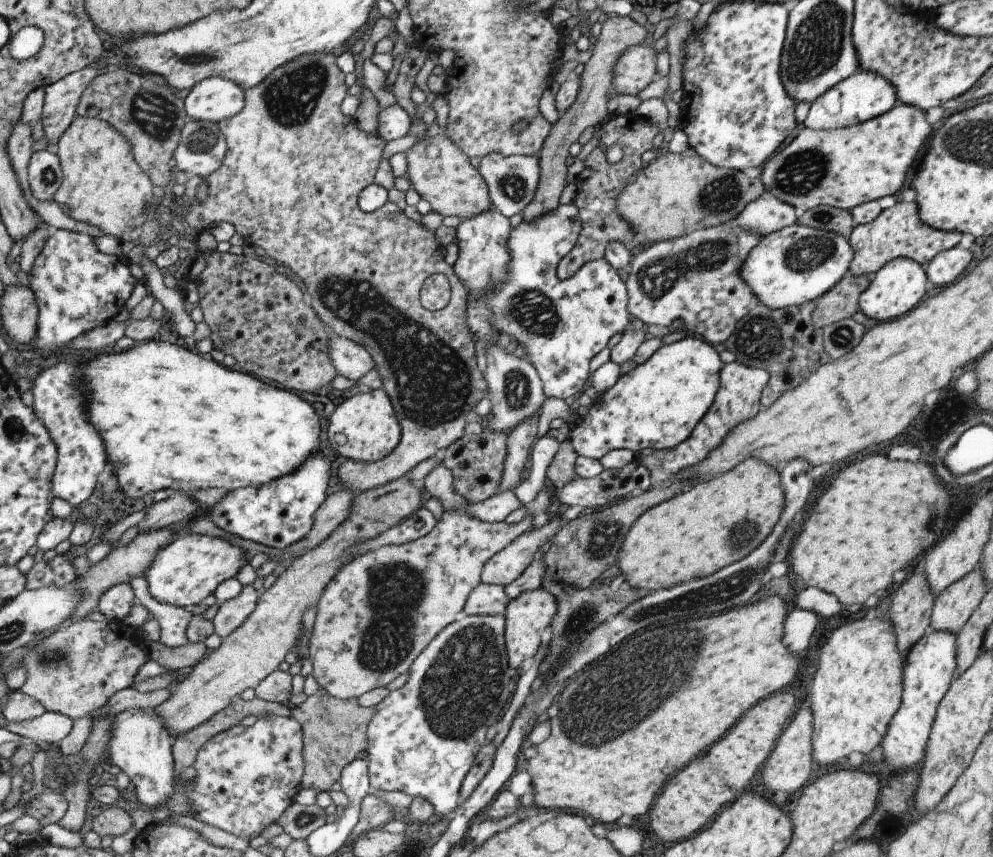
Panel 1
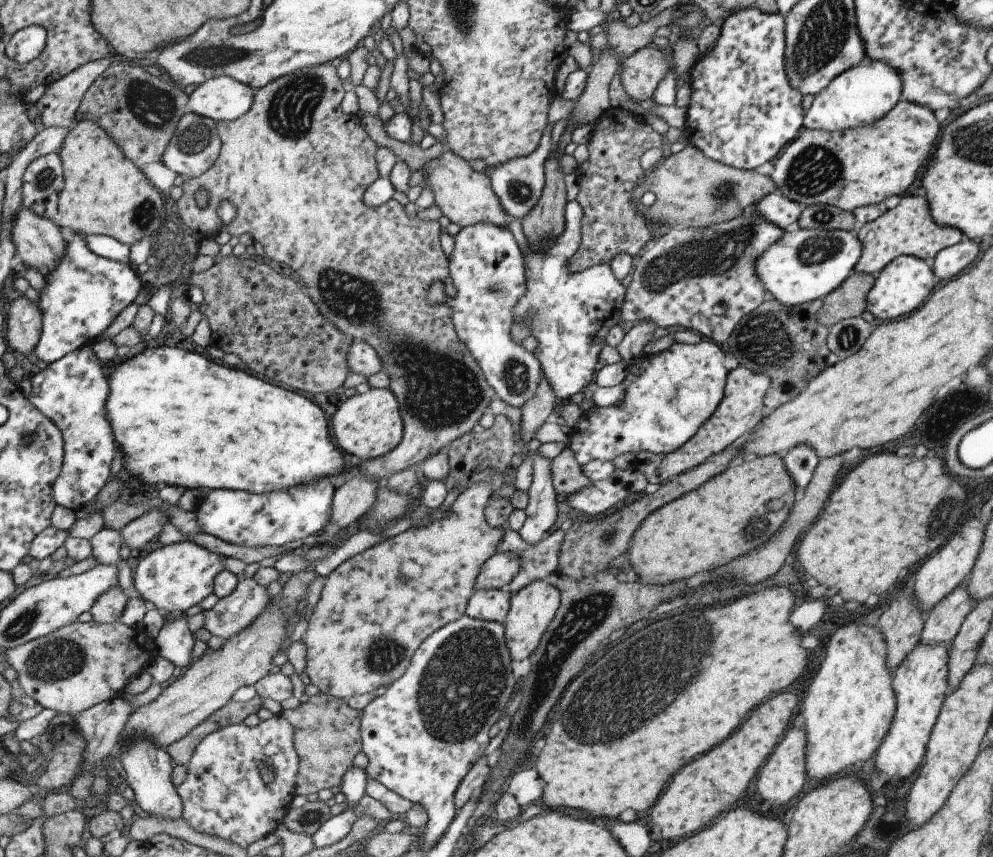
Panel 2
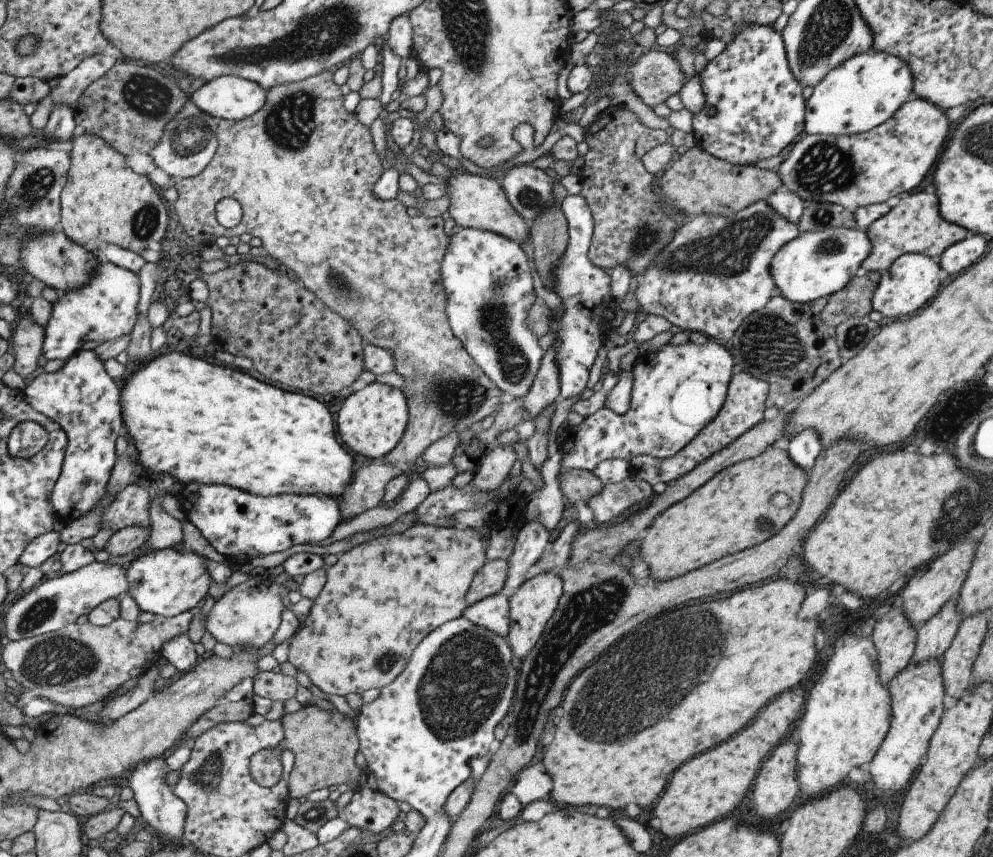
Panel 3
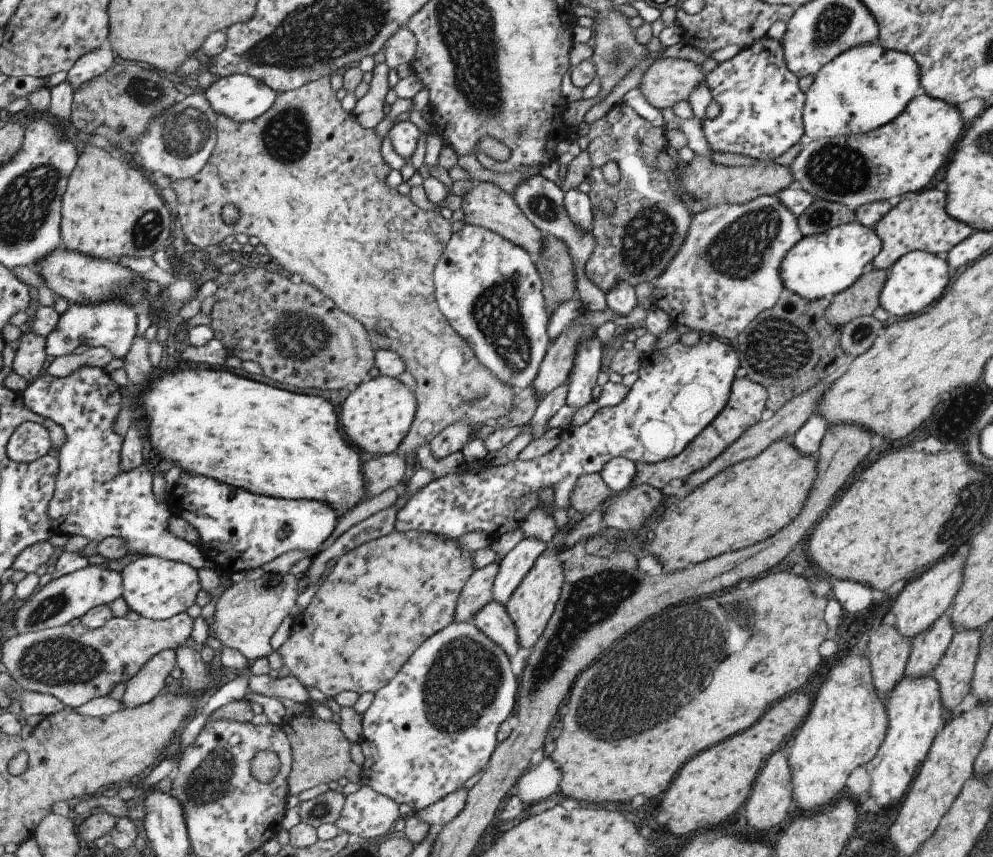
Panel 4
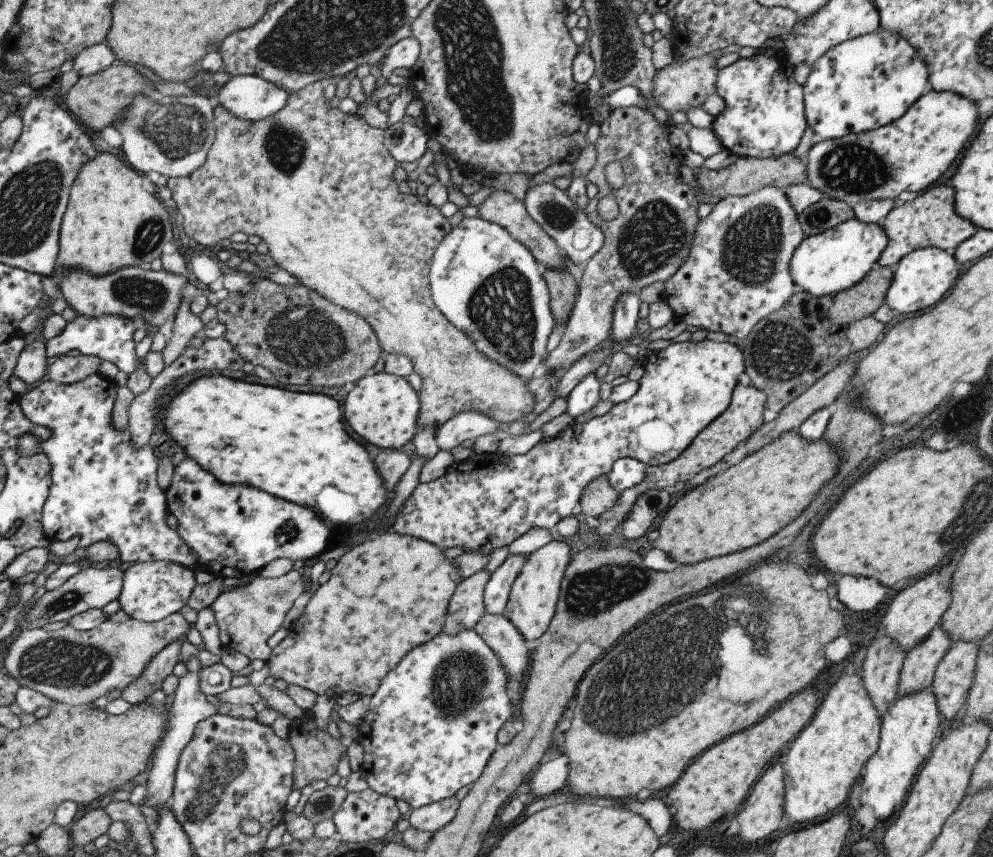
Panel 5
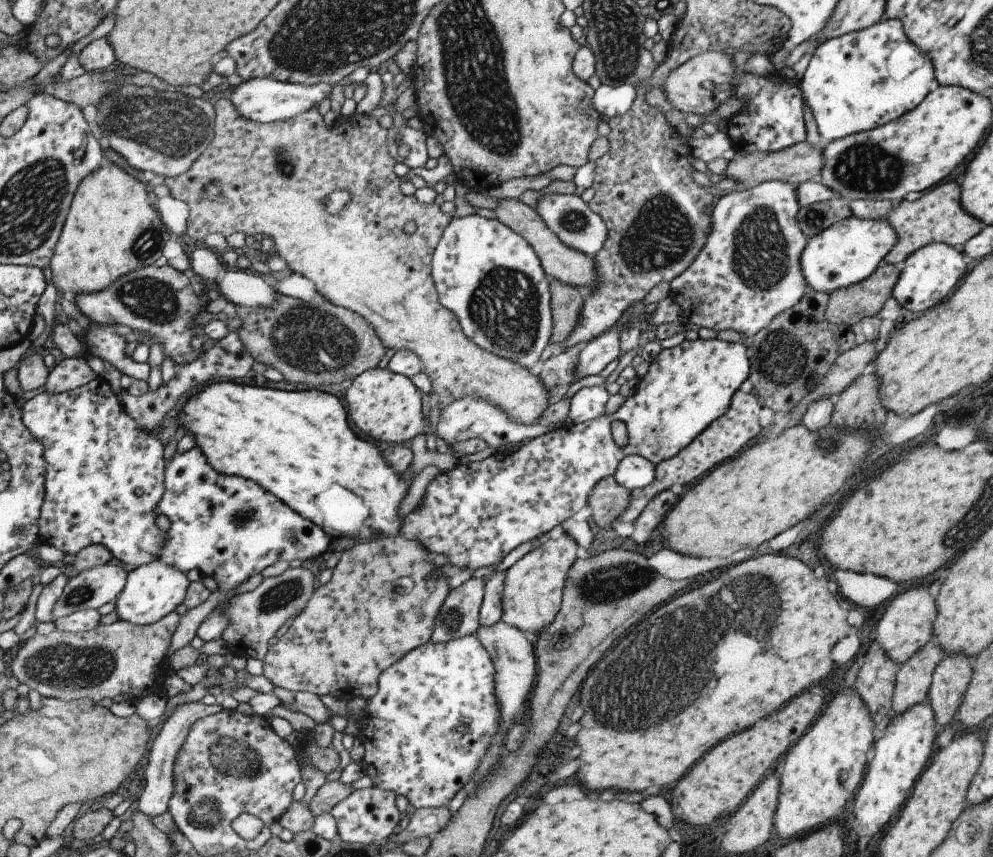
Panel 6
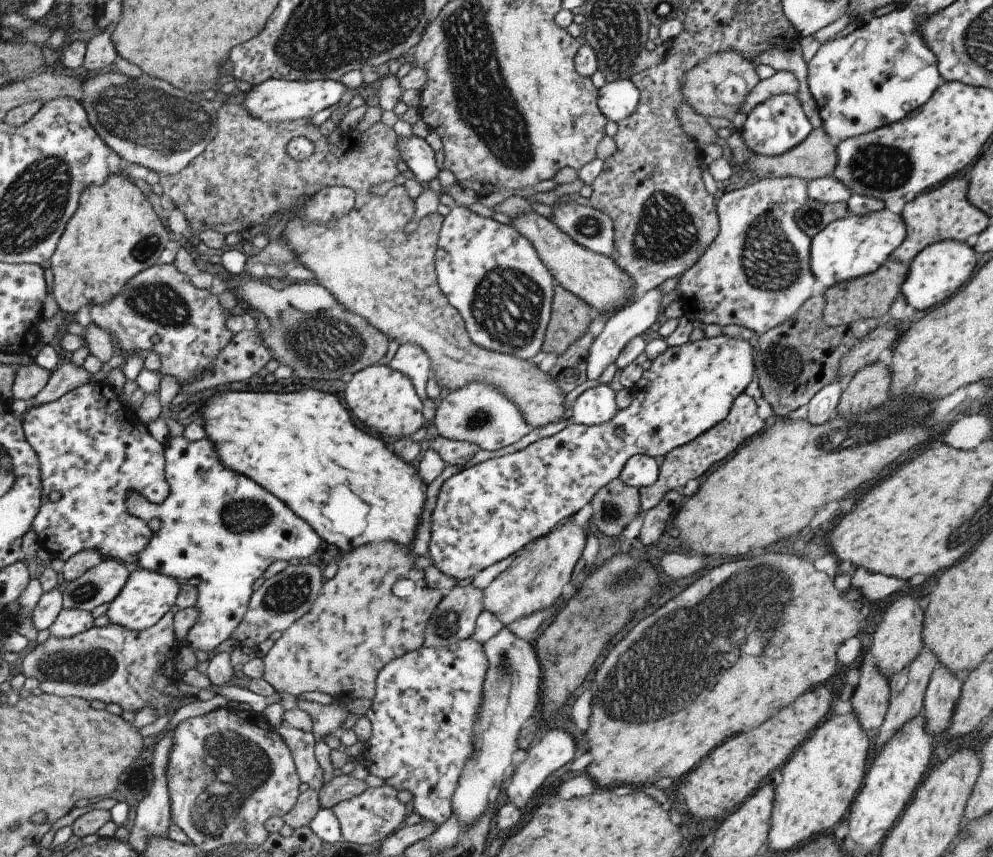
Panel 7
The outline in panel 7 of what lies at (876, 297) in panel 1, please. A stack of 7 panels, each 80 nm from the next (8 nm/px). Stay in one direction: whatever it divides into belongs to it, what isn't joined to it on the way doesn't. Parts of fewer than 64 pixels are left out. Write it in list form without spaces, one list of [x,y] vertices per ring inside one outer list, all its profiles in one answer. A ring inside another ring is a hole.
[[[934,242],[919,251],[908,262],[906,277],[899,287],[899,292],[903,294],[906,304],[915,310],[927,310],[943,302],[951,294],[955,294],[961,288],[961,284],[967,280],[973,264],[975,264],[975,254],[971,250],[970,242]]]

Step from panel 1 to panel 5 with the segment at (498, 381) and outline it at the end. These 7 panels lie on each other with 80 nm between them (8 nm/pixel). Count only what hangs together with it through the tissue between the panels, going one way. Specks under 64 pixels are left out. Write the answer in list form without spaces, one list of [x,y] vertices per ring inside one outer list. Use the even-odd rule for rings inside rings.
[[[479,217],[463,218],[453,229],[450,229],[445,238],[441,239],[439,246],[435,249],[428,272],[428,281],[432,301],[435,303],[437,310],[457,329],[460,330],[467,338],[470,338],[475,348],[486,356],[491,362],[505,367],[505,370],[517,375],[520,379],[527,382],[535,372],[535,369],[543,364],[543,354],[545,354],[545,342],[547,336],[553,328],[554,318],[551,316],[550,304],[548,301],[548,292],[546,282],[541,273],[542,268],[533,258],[533,255],[522,244],[519,244],[502,226],[490,223]]]

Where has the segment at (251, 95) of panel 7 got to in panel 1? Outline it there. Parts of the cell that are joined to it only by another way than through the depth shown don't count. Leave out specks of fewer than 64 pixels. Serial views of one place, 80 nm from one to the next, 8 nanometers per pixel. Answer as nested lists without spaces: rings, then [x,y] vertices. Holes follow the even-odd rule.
[[[207,77],[193,86],[182,101],[189,120],[217,123],[242,109],[244,92],[227,79]]]

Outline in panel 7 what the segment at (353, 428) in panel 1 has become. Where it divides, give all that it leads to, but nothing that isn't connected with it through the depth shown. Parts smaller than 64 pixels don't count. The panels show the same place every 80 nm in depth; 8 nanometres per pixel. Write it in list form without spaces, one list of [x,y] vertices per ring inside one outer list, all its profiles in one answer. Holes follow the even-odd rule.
[[[371,365],[351,375],[343,390],[343,400],[355,420],[359,420],[369,430],[375,430],[381,436],[399,436],[409,438],[418,428],[426,424],[429,437],[435,436],[433,421],[426,421],[421,415],[421,399],[414,386],[404,374],[389,368],[388,365]]]

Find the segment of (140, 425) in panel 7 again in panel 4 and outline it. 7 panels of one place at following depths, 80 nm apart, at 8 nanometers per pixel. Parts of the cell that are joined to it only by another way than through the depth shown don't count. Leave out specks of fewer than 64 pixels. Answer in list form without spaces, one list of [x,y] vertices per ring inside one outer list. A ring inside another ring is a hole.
[[[82,366],[66,377],[56,377],[46,373],[30,383],[22,395],[28,409],[45,418],[53,419],[66,432],[66,443],[60,449],[60,471],[49,507],[49,518],[56,533],[83,535],[89,538],[89,541],[97,540],[99,543],[107,537],[120,536],[128,542],[130,550],[128,554],[159,555],[187,563],[192,567],[210,568],[219,578],[225,575],[203,556],[197,546],[169,533],[167,519],[172,514],[165,507],[165,502],[157,502],[153,494],[153,476],[149,468],[141,465],[129,472],[121,472],[119,456],[125,438],[115,432],[115,422],[123,404],[123,396],[121,396],[121,387],[105,369],[98,366]],[[25,422],[18,426],[9,439],[8,455],[19,462],[31,462],[52,451],[54,444],[43,426]]]

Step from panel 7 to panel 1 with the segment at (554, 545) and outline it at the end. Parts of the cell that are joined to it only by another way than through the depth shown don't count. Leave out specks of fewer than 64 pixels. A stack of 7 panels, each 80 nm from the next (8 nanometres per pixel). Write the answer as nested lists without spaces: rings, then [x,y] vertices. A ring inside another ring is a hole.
[[[539,590],[525,591],[512,601],[504,610],[504,645],[510,668],[517,668],[523,660],[533,657],[541,642],[541,632],[549,625],[556,613],[556,600],[551,593]]]

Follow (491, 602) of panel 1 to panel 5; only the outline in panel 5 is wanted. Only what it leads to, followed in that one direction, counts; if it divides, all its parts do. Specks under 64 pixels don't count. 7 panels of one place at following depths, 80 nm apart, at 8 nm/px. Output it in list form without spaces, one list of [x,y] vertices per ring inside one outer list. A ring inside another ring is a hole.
[[[483,613],[472,628],[494,652],[499,659],[500,667],[503,667],[504,673],[508,676],[508,682],[515,676],[522,676],[525,679],[528,666],[530,665],[529,651],[525,649],[525,640],[521,633],[507,620],[502,614],[492,615]]]

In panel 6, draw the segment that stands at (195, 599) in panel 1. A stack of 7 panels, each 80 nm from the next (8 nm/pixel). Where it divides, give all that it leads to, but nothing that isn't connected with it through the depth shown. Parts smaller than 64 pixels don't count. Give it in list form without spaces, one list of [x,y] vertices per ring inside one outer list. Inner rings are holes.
[[[161,561],[141,565],[133,569],[128,576],[127,586],[119,595],[116,612],[120,620],[129,621],[138,625],[152,625],[159,622],[160,618],[173,612],[185,598],[187,578],[183,571],[177,570]]]

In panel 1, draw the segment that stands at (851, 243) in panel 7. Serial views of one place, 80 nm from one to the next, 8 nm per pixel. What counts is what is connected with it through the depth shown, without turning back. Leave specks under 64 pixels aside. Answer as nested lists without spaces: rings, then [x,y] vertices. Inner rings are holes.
[[[795,222],[763,235],[743,259],[738,274],[759,304],[782,309],[813,301],[829,290],[848,271],[853,253],[840,234]]]

